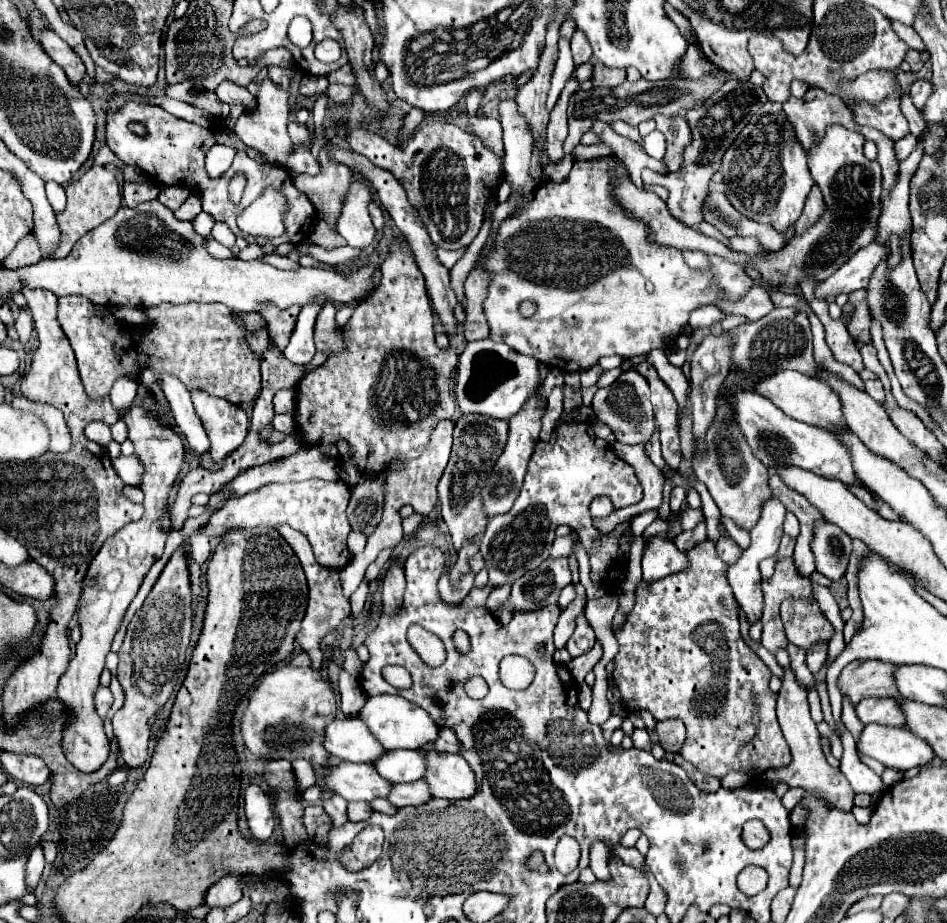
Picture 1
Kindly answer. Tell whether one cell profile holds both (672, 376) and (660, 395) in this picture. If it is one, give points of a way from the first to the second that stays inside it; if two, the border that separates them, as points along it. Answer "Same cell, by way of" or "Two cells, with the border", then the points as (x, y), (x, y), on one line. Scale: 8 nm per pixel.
Two cells, with the border (648, 356), (649, 361), (652, 363), (652, 366), (655, 366), (663, 383), (667, 385), (675, 396), (679, 418)

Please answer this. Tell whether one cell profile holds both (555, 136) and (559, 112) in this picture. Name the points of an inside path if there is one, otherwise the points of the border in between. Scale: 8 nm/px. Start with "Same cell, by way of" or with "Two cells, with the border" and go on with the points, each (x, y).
Same cell, by way of (561, 125)

